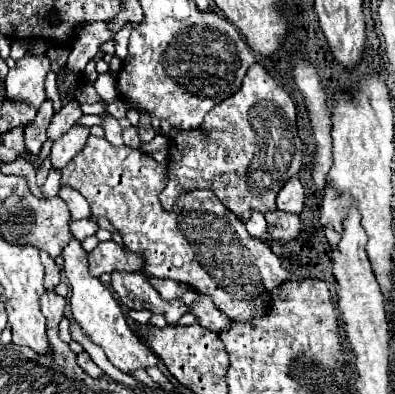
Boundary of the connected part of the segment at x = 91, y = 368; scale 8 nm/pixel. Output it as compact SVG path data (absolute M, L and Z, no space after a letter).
M81 352L81 354L77 354L77 362L79 362L79 366L89 374L89 376L93 376L93 378L101 378L105 372L91 360L91 356L87 354L87 352Z

